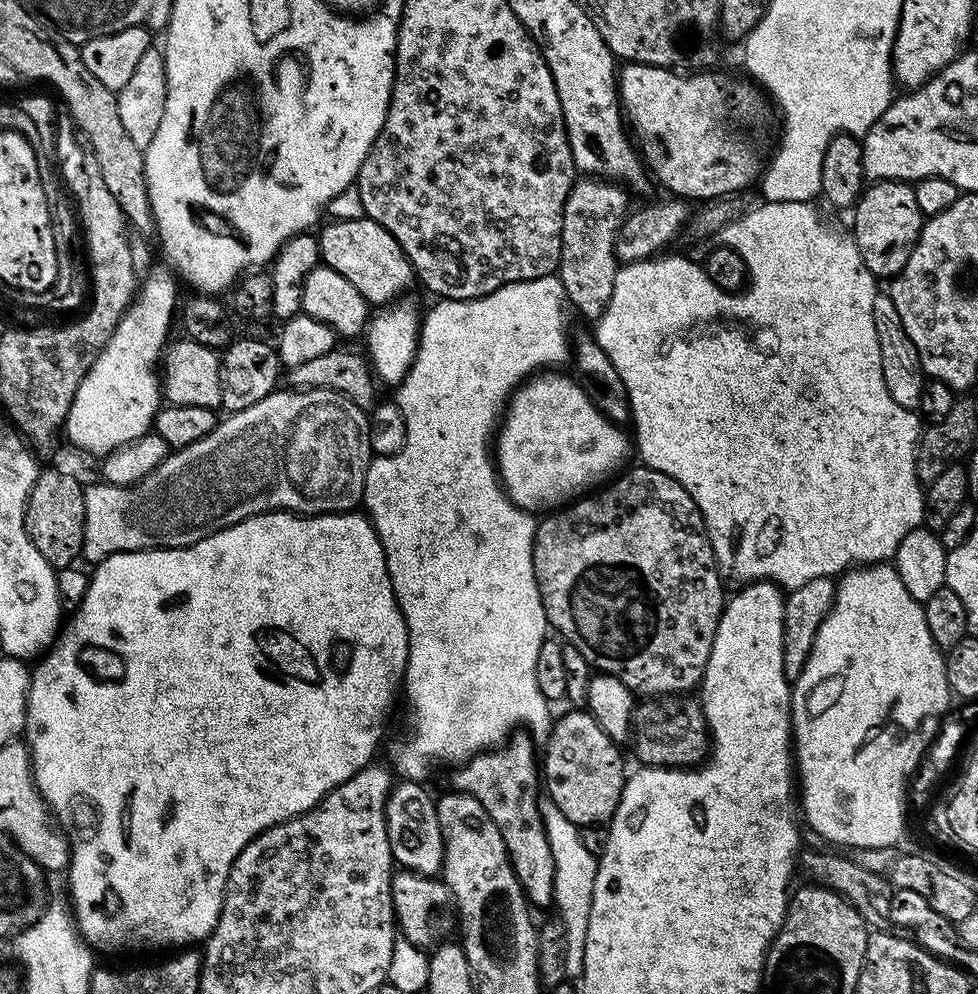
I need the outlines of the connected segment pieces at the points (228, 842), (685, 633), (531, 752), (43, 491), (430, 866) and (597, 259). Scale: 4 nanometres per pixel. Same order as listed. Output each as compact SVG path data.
M356 510L331 512L329 516L306 516L281 511L264 512L261 516L251 516L234 526L210 534L202 538L202 542L192 544L188 548L147 548L144 552L119 552L110 554L93 568L96 569L91 569L86 598L82 598L76 611L67 617L66 623L57 635L56 643L39 657L37 664L40 665L31 669L32 681L28 691L23 735L32 754L32 778L36 782L40 797L48 805L59 831L68 838L70 855L66 877L68 876L68 892L72 895L70 911L74 917L76 930L84 939L84 943L97 953L132 952L135 948L180 950L185 946L196 946L196 943L199 945L207 941L208 935L216 928L232 864L255 836L262 834L267 828L308 812L327 792L333 792L339 784L346 782L351 776L357 776L367 764L373 763L375 756L372 755L375 754L376 747L384 736L384 727L388 724L388 715L392 712L396 691L398 693L401 691L404 671L408 668L408 627L396 601L394 586L390 582L386 566L386 554L382 550L382 542L378 538L376 527L367 515Z
M647 466L639 467L632 469L629 467L607 486L571 501L567 506L545 515L537 523L532 543L534 578L538 582L538 594L542 598L542 606L549 625L555 631L557 628L561 632L559 635L567 643L572 644L574 650L578 650L578 654L582 654L582 658L586 658L586 662L592 665L597 673L610 673L640 698L679 696L691 693L691 688L695 684L697 687L704 679L706 662L710 662L710 650L714 646L714 634L720 625L720 615L724 612L726 595L724 596L724 584L720 581L722 573L716 567L716 555L712 543L708 540L704 519L694 498L690 498L688 491L674 478Z
M513 735L507 742L485 750L457 767L453 771L456 773L452 776L451 787L482 802L486 814L490 814L494 826L498 826L502 834L508 858L529 905L544 908L553 903L554 854L550 854L550 842L546 842L544 820L540 817L542 772L538 767L538 748L536 752L537 745L531 735L520 735Z
M48 468L37 475L28 495L28 505L24 511L24 525L30 542L46 558L53 568L70 568L81 559L84 551L84 531L86 530L85 485L68 472Z
M412 780L406 781L405 784L397 783L388 794L384 813L393 861L401 869L418 872L421 876L435 877L444 863L444 839L438 826L434 796Z
M580 178L573 183L566 198L562 214L558 275L567 303L571 307L573 304L577 314L585 316L589 322L599 320L606 306L610 306L618 267L616 231L630 211L628 196L623 190L619 183L604 178Z

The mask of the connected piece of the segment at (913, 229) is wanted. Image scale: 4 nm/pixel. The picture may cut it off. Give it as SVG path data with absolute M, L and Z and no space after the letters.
M878 180L869 183L860 193L859 200L854 205L856 212L856 232L854 239L858 250L862 254L862 262L872 271L877 278L891 278L896 276L906 266L910 254L920 237L920 231L924 229L925 216L918 210L918 201L914 198L914 187L911 183L903 180Z

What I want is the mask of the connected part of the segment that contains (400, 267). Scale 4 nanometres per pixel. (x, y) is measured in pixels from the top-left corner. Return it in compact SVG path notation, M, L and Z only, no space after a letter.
M367 218L332 220L326 224L318 232L323 267L338 270L338 274L342 274L342 278L346 278L346 282L350 282L350 286L354 286L354 290L358 290L358 294L362 294L369 305L391 305L399 301L403 297L400 295L414 284L412 263L390 230Z

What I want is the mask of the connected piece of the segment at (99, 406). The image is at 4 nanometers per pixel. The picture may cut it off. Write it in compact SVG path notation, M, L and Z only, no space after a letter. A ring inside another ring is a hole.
M156 272L145 284L143 281L139 285L138 295L124 311L124 317L118 322L114 334L106 342L74 394L74 402L66 421L66 436L68 432L68 440L74 447L81 448L84 452L93 452L96 458L103 458L109 452L153 431L156 413L162 407L162 376L159 371L152 372L152 367L161 363L162 353L169 343L168 327L172 324L172 307L175 304L176 284L170 273Z

